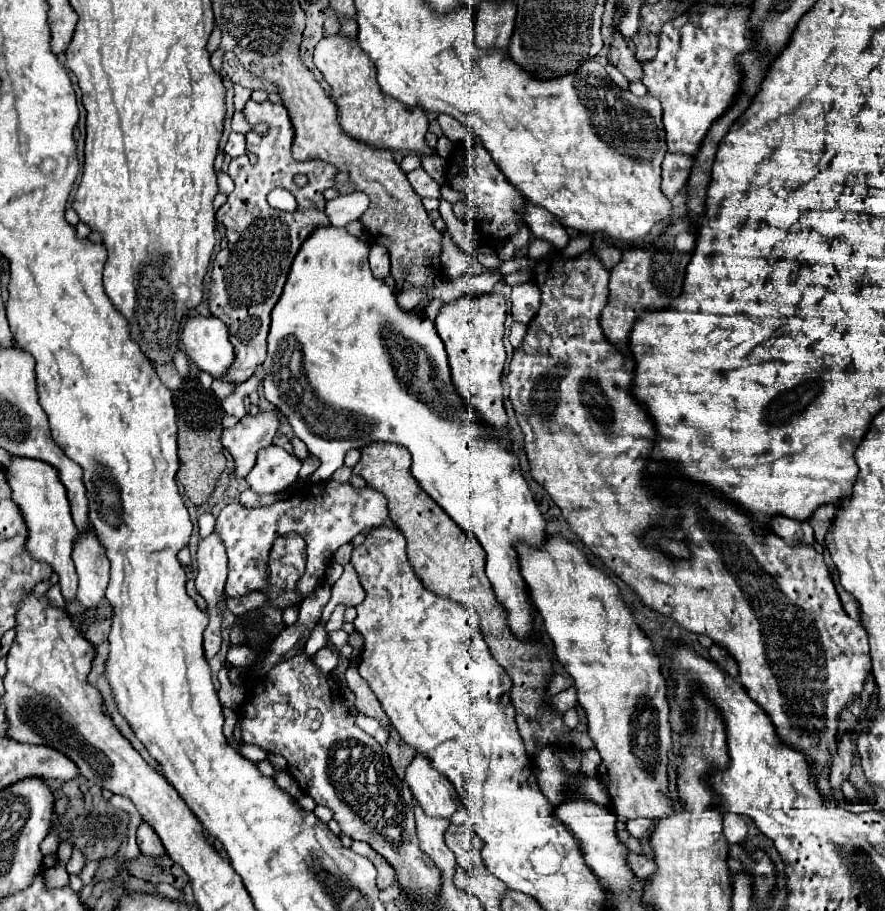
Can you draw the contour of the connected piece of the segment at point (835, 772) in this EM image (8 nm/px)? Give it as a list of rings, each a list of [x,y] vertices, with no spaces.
[[[844,735],[844,739],[838,743],[838,755],[830,763],[830,785],[832,789],[842,789],[842,783],[848,779],[854,763],[854,745],[852,737]]]

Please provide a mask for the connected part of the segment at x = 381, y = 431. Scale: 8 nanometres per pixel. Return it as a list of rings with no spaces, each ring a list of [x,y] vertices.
[[[322,227],[322,229],[314,229],[314,233],[310,233],[310,237],[306,237],[306,241],[302,243],[302,249],[298,251],[298,257],[294,257],[294,265],[290,267],[282,297],[278,299],[278,305],[274,305],[274,313],[272,313],[272,325],[270,325],[270,333],[268,333],[268,357],[262,363],[264,367],[264,395],[266,399],[282,411],[284,417],[288,417],[294,435],[298,439],[302,439],[306,443],[306,447],[310,449],[312,455],[316,455],[320,459],[320,467],[308,477],[310,483],[324,483],[330,479],[330,475],[342,467],[344,461],[344,453],[348,449],[360,449],[366,443],[372,441],[390,441],[390,443],[398,443],[404,445],[410,453],[412,453],[412,475],[416,477],[416,481],[420,483],[420,487],[458,523],[462,525],[466,531],[470,531],[480,545],[486,551],[486,577],[492,583],[492,591],[496,595],[498,605],[504,609],[506,613],[506,621],[512,629],[512,633],[522,641],[522,643],[532,643],[534,633],[536,633],[536,609],[530,601],[530,595],[526,591],[526,583],[520,575],[520,565],[518,565],[518,551],[516,545],[518,543],[526,543],[530,547],[544,547],[546,545],[546,521],[540,513],[540,509],[536,507],[536,501],[530,493],[528,483],[524,481],[522,473],[520,473],[520,465],[518,465],[518,457],[508,449],[508,443],[502,439],[494,439],[494,433],[490,437],[490,433],[486,433],[480,425],[480,419],[476,413],[472,413],[472,409],[462,403],[462,399],[458,397],[458,393],[454,393],[452,381],[450,381],[450,367],[448,367],[448,357],[444,351],[444,343],[436,333],[434,323],[428,317],[416,317],[416,315],[408,315],[404,313],[398,303],[396,303],[396,295],[394,291],[384,283],[378,281],[368,265],[368,255],[370,255],[370,243],[360,241],[358,237],[354,237],[352,233],[348,233],[344,227]]]

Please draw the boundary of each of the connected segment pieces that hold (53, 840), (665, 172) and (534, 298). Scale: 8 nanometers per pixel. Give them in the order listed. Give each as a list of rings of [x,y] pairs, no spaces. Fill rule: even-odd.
[[[50,833],[44,841],[42,841],[40,845],[40,850],[43,855],[50,855],[50,853],[54,853],[56,849],[58,849],[58,843],[60,843],[60,837],[58,837],[58,833]]]
[[[666,153],[666,159],[662,163],[662,193],[666,197],[672,199],[674,195],[678,195],[678,191],[688,181],[692,163],[694,163],[694,159],[690,155]]]
[[[532,281],[512,287],[512,295],[510,295],[512,317],[522,323],[528,323],[530,319],[534,319],[540,307],[540,295],[542,293],[538,293],[538,285],[534,285]]]

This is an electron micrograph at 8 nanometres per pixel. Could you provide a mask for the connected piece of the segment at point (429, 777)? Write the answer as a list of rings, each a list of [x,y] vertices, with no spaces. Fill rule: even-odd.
[[[416,755],[412,759],[406,769],[406,783],[426,815],[450,819],[458,809],[458,793],[454,793],[450,781],[442,777],[426,757]]]

